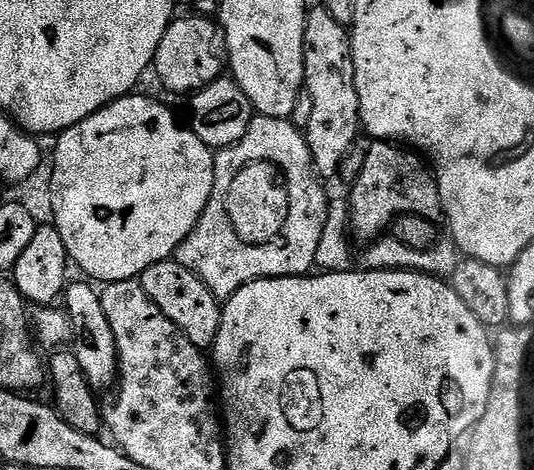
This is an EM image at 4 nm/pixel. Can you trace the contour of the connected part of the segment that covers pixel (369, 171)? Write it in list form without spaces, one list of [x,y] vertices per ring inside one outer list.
[[[381,139],[375,140],[373,144],[362,161],[362,170],[354,186],[348,192],[349,228],[353,236],[381,238],[393,226],[394,220],[404,215],[420,215],[429,221],[441,222],[444,217],[442,200],[433,168],[417,152],[401,144]]]

